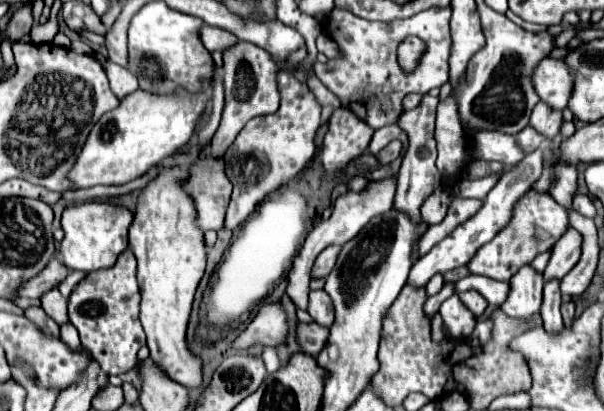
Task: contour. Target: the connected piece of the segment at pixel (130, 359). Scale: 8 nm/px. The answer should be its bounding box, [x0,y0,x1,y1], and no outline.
[69,249,145,375]

